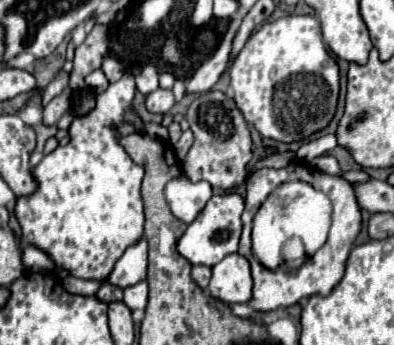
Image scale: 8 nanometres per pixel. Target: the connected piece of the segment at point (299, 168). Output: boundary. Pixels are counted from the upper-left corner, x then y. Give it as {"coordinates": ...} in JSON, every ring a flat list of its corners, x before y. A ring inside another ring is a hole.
{"coordinates":[[293,159,287,167,281,167,281,169,263,167,257,173,253,173,249,177,249,181,247,181,245,213,243,213,243,233,241,233,241,243,239,243,239,253,243,257,247,257,247,261,251,263,251,275,253,275,253,299,249,301,249,305,253,305,259,311,271,311,271,309,279,309,279,307,289,307,289,305,299,303,301,299,307,299,307,297,317,295,317,293,319,295,329,295,331,289,339,283,339,279,345,273,345,265,347,265,351,247,353,247,357,235,361,233,361,229,363,229,363,217,361,217,361,207,357,203,355,187,345,177,329,175,329,173,319,171,319,169,307,167,299,159],[295,179,313,185,315,189,323,191,329,197,329,201,333,205,333,225,331,225,327,243,315,253,315,259,307,259,301,269,297,269,295,273,287,275,285,271,271,271,271,269,263,267,255,259,255,255,251,253,251,221,253,221,253,215,257,213,259,205,267,199,267,195,275,187,279,187,285,181,295,181]]}

